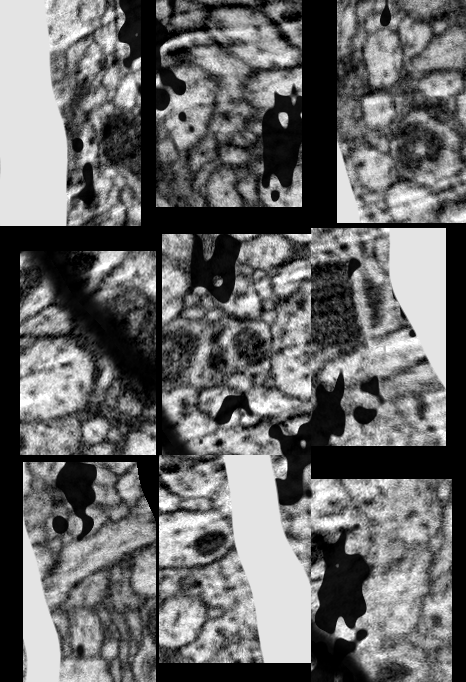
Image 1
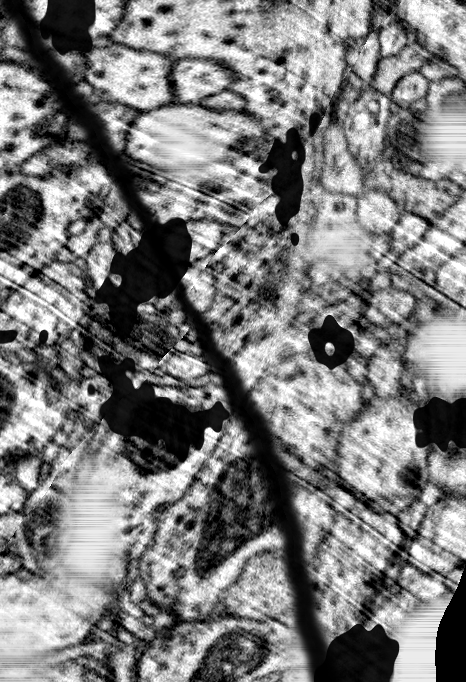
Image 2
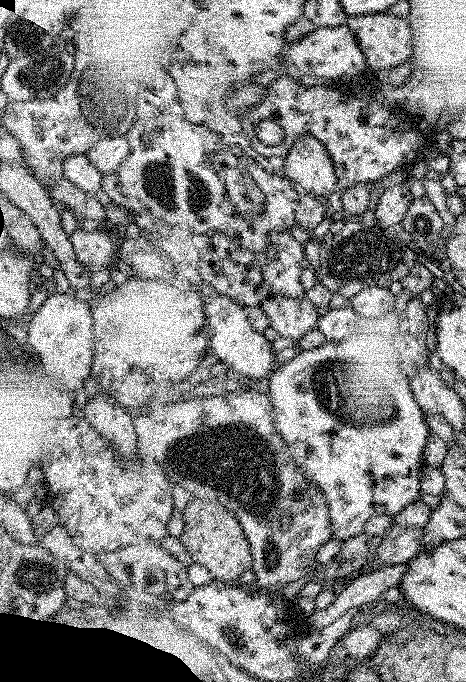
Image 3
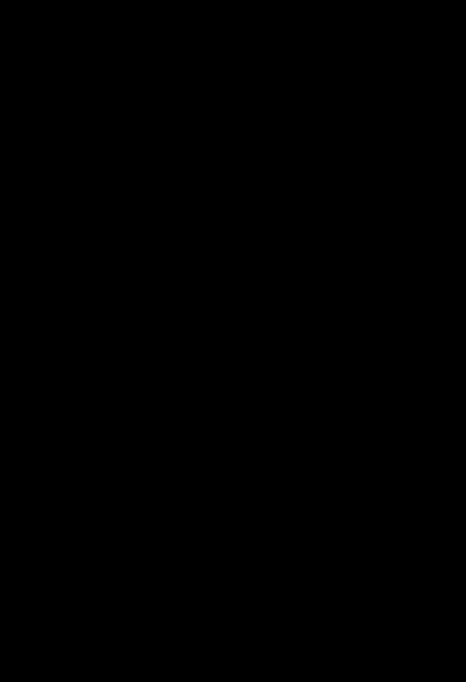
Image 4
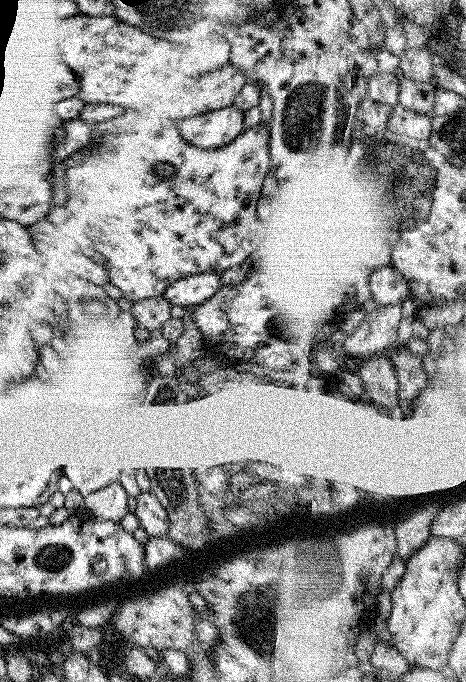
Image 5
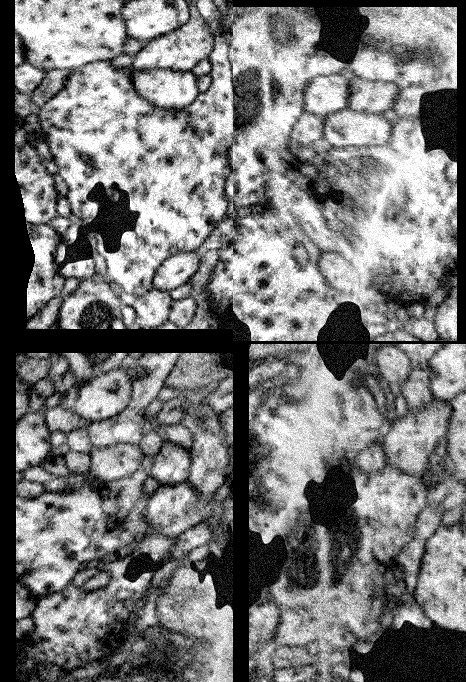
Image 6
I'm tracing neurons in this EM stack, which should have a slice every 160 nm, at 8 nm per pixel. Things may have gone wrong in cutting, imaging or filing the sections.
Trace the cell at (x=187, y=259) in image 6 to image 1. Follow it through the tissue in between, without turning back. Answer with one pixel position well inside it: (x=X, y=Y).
(x=177, y=621)

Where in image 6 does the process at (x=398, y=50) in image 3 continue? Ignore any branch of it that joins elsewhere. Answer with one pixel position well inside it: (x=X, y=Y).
(x=185, y=47)

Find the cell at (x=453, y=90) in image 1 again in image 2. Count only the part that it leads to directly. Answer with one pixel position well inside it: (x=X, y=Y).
(x=415, y=86)

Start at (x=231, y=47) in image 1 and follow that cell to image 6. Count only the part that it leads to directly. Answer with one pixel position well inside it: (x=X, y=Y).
(x=159, y=12)

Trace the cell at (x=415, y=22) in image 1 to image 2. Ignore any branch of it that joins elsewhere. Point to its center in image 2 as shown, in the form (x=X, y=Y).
(x=394, y=39)

